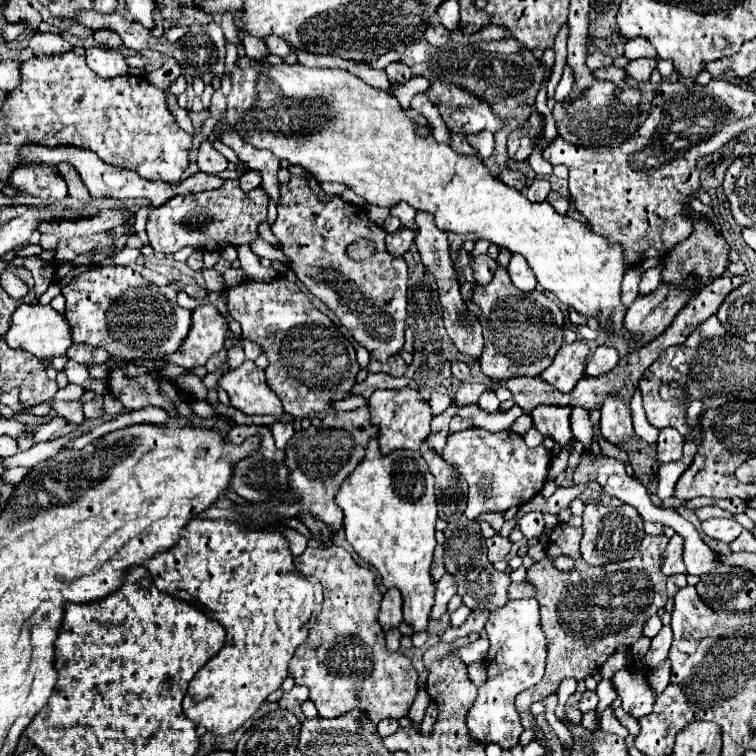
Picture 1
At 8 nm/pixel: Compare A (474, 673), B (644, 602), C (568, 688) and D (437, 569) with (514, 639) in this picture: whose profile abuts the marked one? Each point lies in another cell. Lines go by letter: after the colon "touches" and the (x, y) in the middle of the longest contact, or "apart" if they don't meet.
A: touches (486, 673)
B: touches (545, 657)
C: apart
D: apart

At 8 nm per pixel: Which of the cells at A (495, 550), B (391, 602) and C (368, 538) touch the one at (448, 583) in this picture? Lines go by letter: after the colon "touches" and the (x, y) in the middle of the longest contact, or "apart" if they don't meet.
A: apart
B: apart
C: touches (433, 601)

